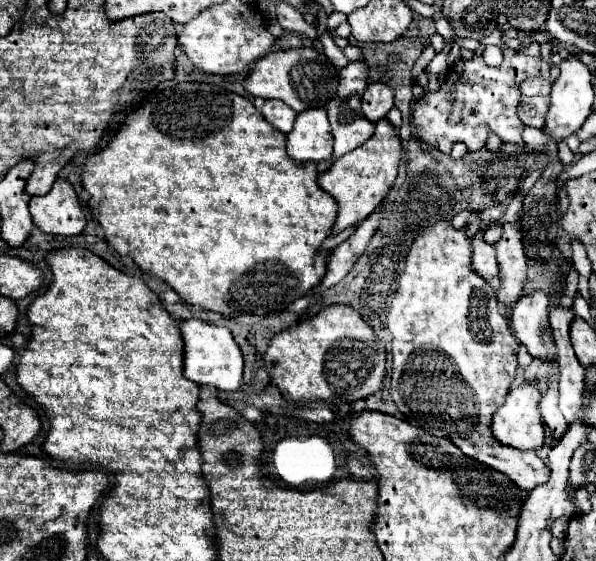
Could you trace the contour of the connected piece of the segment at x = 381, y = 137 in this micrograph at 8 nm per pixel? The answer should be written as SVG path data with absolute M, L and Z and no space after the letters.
M382 119L376 123L376 137L370 137L364 145L358 149L346 153L344 157L336 159L332 167L318 177L320 189L324 189L338 205L338 215L332 225L332 235L344 231L346 227L354 227L362 223L368 215L372 215L388 195L396 173L400 165L400 155L402 155L402 145L398 139L398 133L394 127Z

